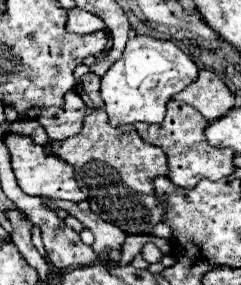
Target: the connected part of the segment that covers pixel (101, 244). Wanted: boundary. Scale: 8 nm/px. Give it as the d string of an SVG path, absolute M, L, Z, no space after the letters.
M48 198L44 199L43 203L52 210L63 209L66 210L70 216L78 218L78 220L84 224L84 228L88 228L88 230L94 234L92 250L94 250L96 254L108 252L108 258L120 260L120 246L124 244L126 234L124 234L118 226L114 226L114 224L110 224L110 222L104 222L104 220L102 220L98 214L94 214L92 210L80 210L78 204L74 204L74 202L71 201Z

